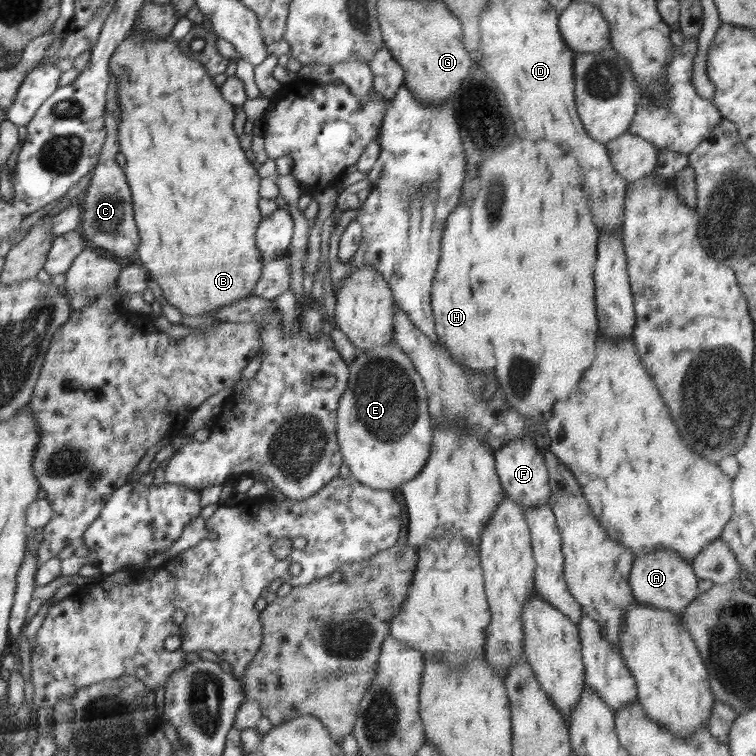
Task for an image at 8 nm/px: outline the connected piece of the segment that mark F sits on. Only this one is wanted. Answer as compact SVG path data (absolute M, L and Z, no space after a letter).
M524 435L516 441L508 441L494 453L495 470L505 496L512 497L522 510L528 507L548 504L551 488L549 486L549 473L545 466L545 457L536 447L531 435Z

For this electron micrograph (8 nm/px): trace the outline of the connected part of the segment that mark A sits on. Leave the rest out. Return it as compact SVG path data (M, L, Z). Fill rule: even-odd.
M656 549L648 553L640 553L635 557L629 574L634 600L641 604L650 604L661 610L683 613L690 601L698 596L698 577L694 573L692 563L680 557L674 549Z

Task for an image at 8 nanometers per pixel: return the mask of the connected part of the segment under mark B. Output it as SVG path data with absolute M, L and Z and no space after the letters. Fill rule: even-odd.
M140 31L126 33L124 40L118 44L109 60L109 74L116 80L116 96L120 104L120 121L116 130L120 154L126 157L124 172L128 186L130 186L133 198L133 217L140 235L137 255L142 266L148 269L152 281L157 282L167 300L168 311L177 316L210 316L210 311L218 307L230 304L238 299L252 296L252 289L262 275L263 261L256 246L255 236L258 223L262 221L258 201L260 200L260 176L246 157L246 151L242 149L239 138L235 133L233 124L238 118L234 111L234 105L222 96L220 88L208 75L206 67L198 60L190 59L187 53L180 49L178 41L172 37L152 39L148 35L142 35Z

